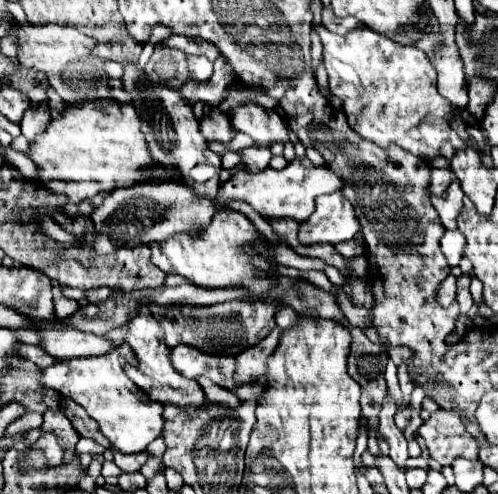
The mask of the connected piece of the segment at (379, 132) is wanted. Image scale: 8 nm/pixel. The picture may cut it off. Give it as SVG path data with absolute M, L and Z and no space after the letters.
M322 25L316 31L324 45L330 91L342 99L350 127L384 149L400 145L422 159L440 157L444 139L456 137L450 125L454 107L438 93L436 71L428 57L414 47L400 47L372 29L354 29L344 37L326 31Z

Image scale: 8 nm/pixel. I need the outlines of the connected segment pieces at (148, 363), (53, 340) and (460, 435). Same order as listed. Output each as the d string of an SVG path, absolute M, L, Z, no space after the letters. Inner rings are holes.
M142 307L140 313L136 313L128 325L124 325L126 329L126 341L132 347L138 365L124 365L126 375L132 377L132 381L144 389L144 393L148 393L150 399L162 401L162 403L172 403L176 407L184 405L184 409L188 407L204 407L204 391L198 385L198 381L188 379L178 375L178 371L174 371L172 363L170 363L170 347L166 347L164 343L164 333L162 327L158 325L158 321L152 317L150 309Z
M44 329L38 331L38 335L42 337L42 349L56 359L104 355L116 347L116 343L104 335L82 333L76 329L66 329L66 331Z
M438 409L418 429L426 439L428 453L440 465L452 465L456 459L478 459L480 443L466 429L464 421L450 409Z

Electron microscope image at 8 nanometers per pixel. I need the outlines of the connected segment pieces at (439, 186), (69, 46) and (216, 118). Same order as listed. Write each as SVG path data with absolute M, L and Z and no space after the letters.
M430 169L432 171L432 179L428 183L428 195L430 197L440 197L446 193L448 185L452 183L452 173L448 169Z
M14 21L14 29L18 29L18 37L22 49L18 51L18 61L24 67L34 67L46 73L50 85L64 99L94 99L94 97L110 97L110 77L104 71L104 61L92 55L98 45L92 37L80 33L76 27L58 27L58 25L26 25L20 27Z
M212 107L212 115L204 117L200 121L200 131L208 141L220 141L220 143L230 143L236 135L234 127L230 125L230 119L226 115L222 115L218 109Z

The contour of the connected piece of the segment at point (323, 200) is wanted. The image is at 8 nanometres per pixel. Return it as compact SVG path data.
M336 191L316 199L316 211L308 221L300 223L298 241L302 245L312 243L336 245L342 241L350 241L358 229L360 223L354 215L352 203L344 199L342 193Z

